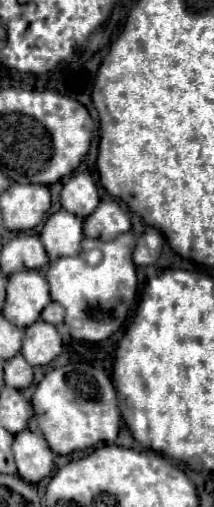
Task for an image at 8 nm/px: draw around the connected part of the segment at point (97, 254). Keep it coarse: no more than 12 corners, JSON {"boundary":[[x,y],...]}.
{"boundary":[[134,235],[48,267],[74,339],[108,339],[136,299]]}

